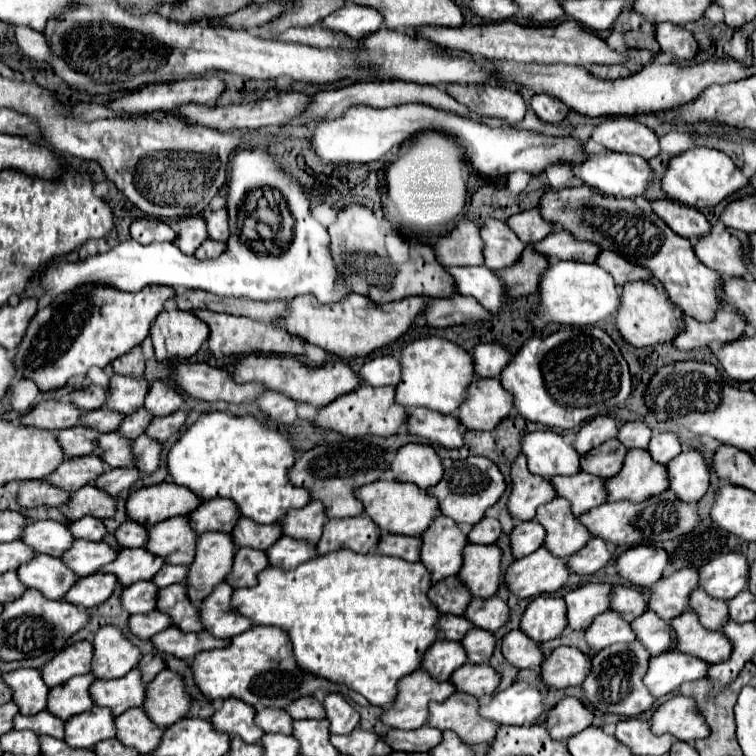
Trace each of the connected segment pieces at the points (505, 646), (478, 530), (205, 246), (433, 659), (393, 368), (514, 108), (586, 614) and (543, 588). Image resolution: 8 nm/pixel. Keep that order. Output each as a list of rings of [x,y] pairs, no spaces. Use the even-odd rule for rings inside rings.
[[[520,629],[510,631],[502,639],[502,655],[506,661],[518,669],[540,669],[540,663],[544,659],[544,653],[540,651],[538,643],[528,639]]]
[[[484,517],[468,533],[468,541],[470,543],[482,543],[482,545],[496,543],[498,537],[500,537],[500,521],[498,519],[490,519],[490,517]]]
[[[206,239],[194,253],[194,257],[198,259],[214,259],[214,257],[220,257],[224,253],[224,247],[226,243],[216,243],[214,239]]]
[[[436,639],[432,643],[432,649],[424,653],[424,659],[420,663],[420,669],[428,671],[428,675],[434,675],[434,679],[448,681],[450,675],[466,663],[464,649],[458,641],[448,641],[448,639]]]
[[[378,357],[362,365],[358,371],[360,383],[370,387],[384,387],[384,385],[396,385],[400,381],[400,363],[396,357]]]
[[[448,85],[446,93],[482,119],[500,119],[518,125],[526,113],[522,95],[498,85]]]
[[[588,583],[564,595],[566,601],[566,621],[568,629],[584,631],[592,619],[610,609],[610,591],[608,583]]]
[[[540,547],[532,555],[516,559],[506,569],[504,583],[512,595],[530,599],[558,591],[566,583],[568,575],[570,571],[566,561],[550,555],[546,547]]]

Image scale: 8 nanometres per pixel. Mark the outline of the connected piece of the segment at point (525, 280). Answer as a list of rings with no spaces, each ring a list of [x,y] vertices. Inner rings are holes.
[[[528,245],[516,265],[496,273],[508,285],[508,297],[514,301],[518,297],[538,293],[540,275],[544,273],[544,267],[548,267],[548,259],[544,259],[544,255],[536,255],[536,251],[532,251],[532,245]]]

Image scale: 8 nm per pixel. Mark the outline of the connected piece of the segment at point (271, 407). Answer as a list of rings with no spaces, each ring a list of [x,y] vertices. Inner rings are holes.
[[[266,391],[264,395],[258,395],[256,405],[268,419],[276,423],[292,425],[296,421],[296,403],[286,395],[280,395],[276,391]]]

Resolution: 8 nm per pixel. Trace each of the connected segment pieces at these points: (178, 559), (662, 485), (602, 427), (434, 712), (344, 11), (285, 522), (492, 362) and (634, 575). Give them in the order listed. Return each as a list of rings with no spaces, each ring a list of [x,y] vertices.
[[[172,517],[148,529],[146,549],[170,565],[190,565],[196,553],[196,533],[186,517]]]
[[[630,449],[624,467],[612,479],[606,479],[608,487],[606,501],[632,501],[642,503],[654,495],[660,495],[668,489],[666,467],[654,463],[652,457],[644,449]]]
[[[602,415],[602,417],[596,417],[592,421],[588,421],[574,437],[572,441],[572,447],[580,453],[580,455],[586,455],[590,449],[602,445],[604,441],[616,437],[618,429],[620,429],[620,421],[614,417],[614,415]]]
[[[464,693],[450,695],[444,703],[430,703],[428,727],[436,727],[440,731],[450,729],[466,745],[492,743],[498,729],[494,721],[478,715],[478,699]]]
[[[350,3],[334,11],[332,15],[324,17],[320,23],[324,23],[328,31],[346,33],[350,39],[364,39],[380,29],[380,21],[382,15],[376,9]]]
[[[310,501],[302,509],[288,511],[288,515],[280,521],[280,527],[282,527],[282,535],[316,545],[322,535],[324,521],[326,521],[324,505],[320,501]]]
[[[484,343],[472,349],[472,361],[474,361],[474,375],[500,377],[500,371],[510,361],[510,353],[498,343]]]
[[[650,545],[630,547],[616,559],[618,575],[630,581],[632,585],[644,589],[652,587],[656,579],[662,577],[666,565],[668,565],[668,553],[664,553],[664,549]]]

